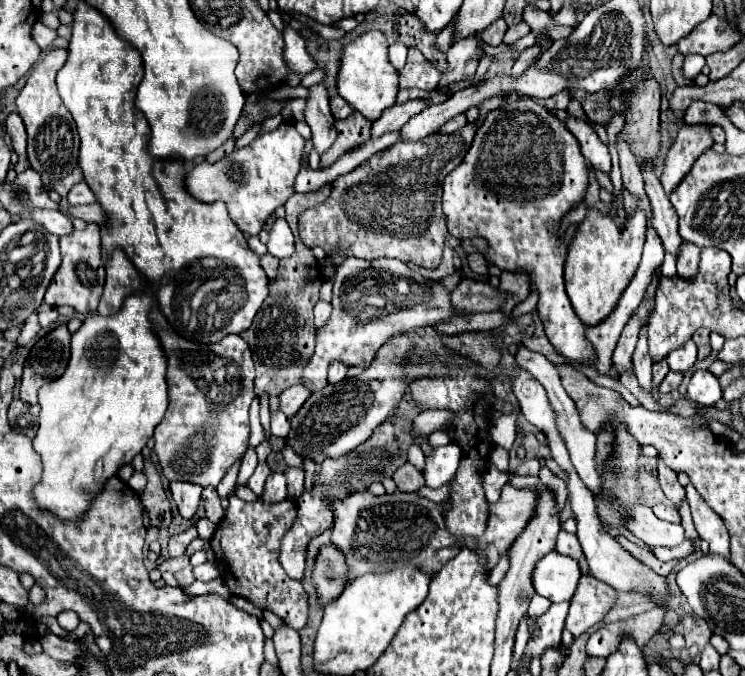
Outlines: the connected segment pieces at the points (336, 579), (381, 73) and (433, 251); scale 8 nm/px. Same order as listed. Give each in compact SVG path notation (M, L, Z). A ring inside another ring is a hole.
M328 542L320 546L312 570L312 584L316 586L320 606L328 606L342 594L348 580L348 570L350 568L346 564L346 556L336 544Z
M370 30L342 48L340 68L336 76L338 94L368 120L372 122L378 120L386 108L396 104L396 94L398 94L396 84L398 84L398 72L388 60L388 40L382 32Z
M466 124L454 134L448 136L426 136L424 140L416 142L396 142L392 148L374 154L370 160L360 164L350 174L338 176L332 182L332 194L330 198L316 206L308 208L298 218L298 230L300 238L308 248L324 248L326 254L332 254L334 250L342 252L344 256L356 256L364 260L372 258L398 258L404 262L414 262L426 268L436 268L442 258L442 246L444 238L448 234L446 230L446 216L442 212L442 184L448 172L452 172L468 152L472 138L474 138L476 126Z

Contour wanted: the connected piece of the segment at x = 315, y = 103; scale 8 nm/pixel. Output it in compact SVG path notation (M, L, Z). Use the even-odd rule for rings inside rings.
M322 84L310 88L304 112L306 112L306 122L312 128L314 150L318 154L324 154L336 140L336 130L334 130L334 116L328 106L328 92Z

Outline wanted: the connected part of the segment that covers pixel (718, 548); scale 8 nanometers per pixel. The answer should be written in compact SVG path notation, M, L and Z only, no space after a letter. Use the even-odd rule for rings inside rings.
M692 484L686 486L686 500L692 508L692 520L698 536L710 544L708 552L728 558L728 530L724 520L700 498Z

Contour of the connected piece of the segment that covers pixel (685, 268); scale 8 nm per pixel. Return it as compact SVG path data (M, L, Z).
M684 242L684 248L680 248L680 258L678 258L678 276L684 280L696 278L698 260L700 260L700 248Z

